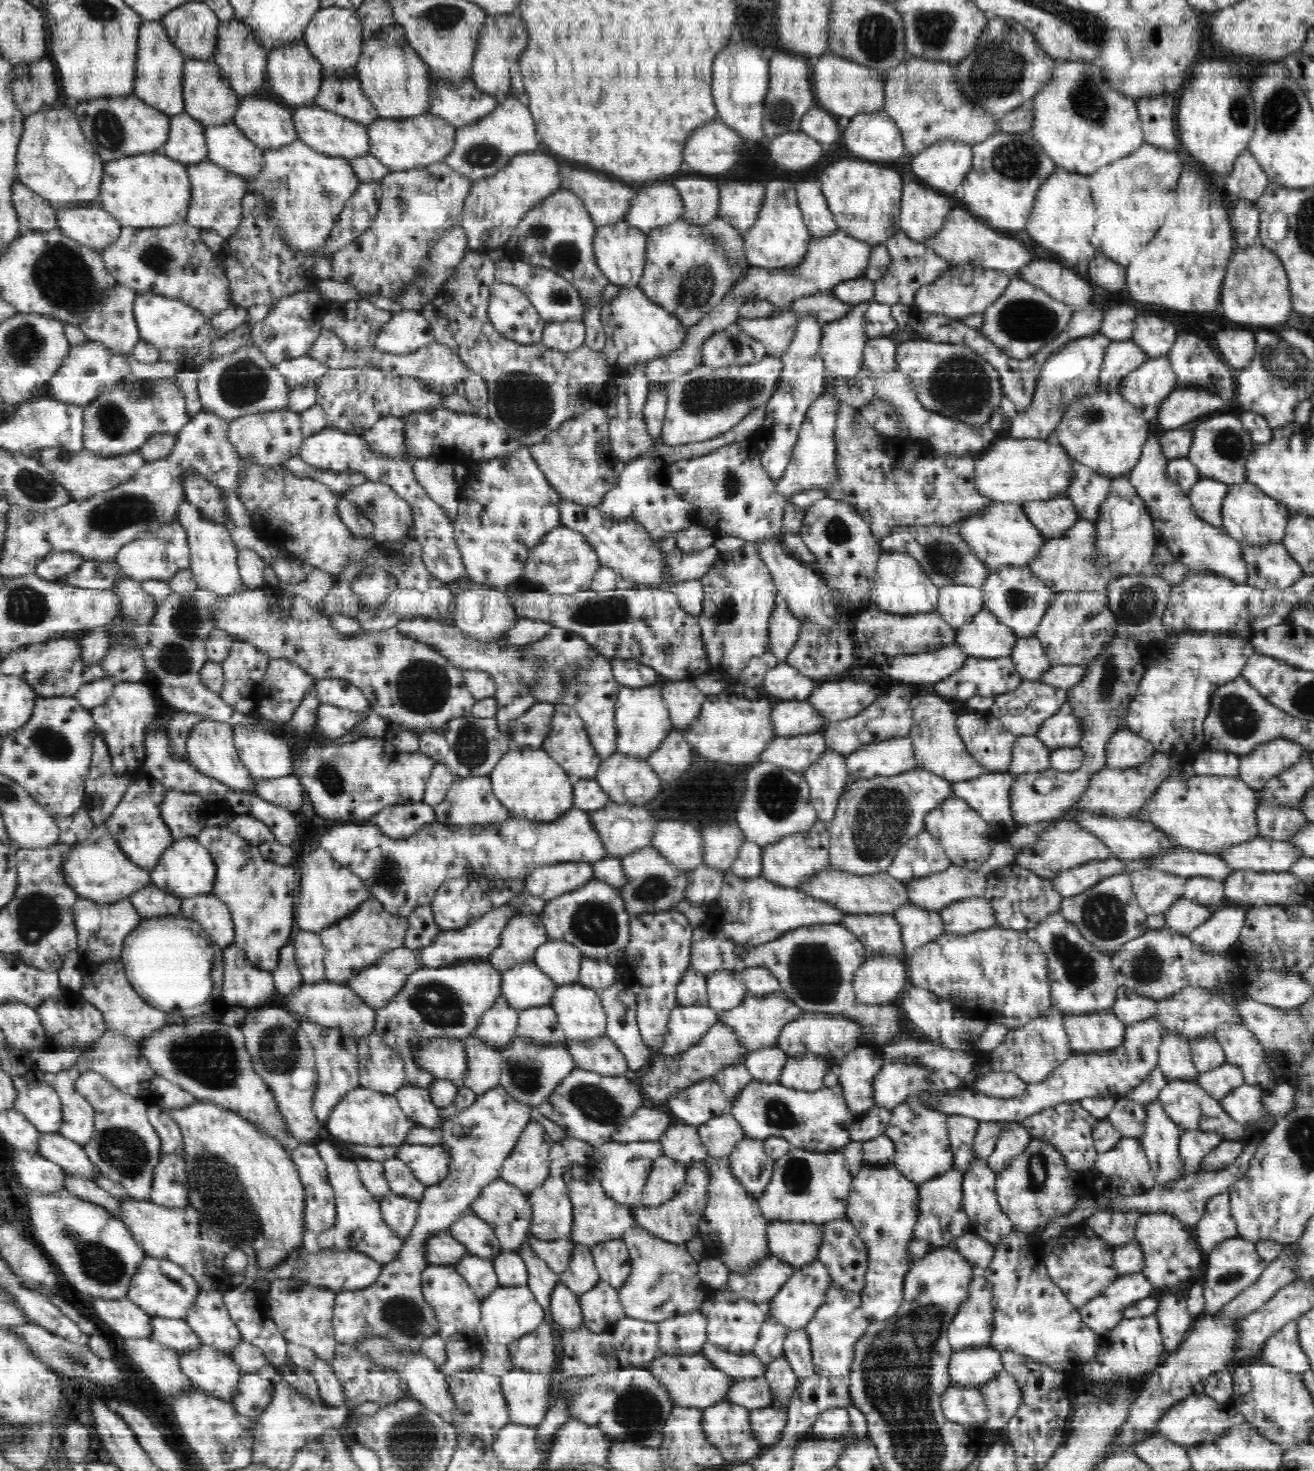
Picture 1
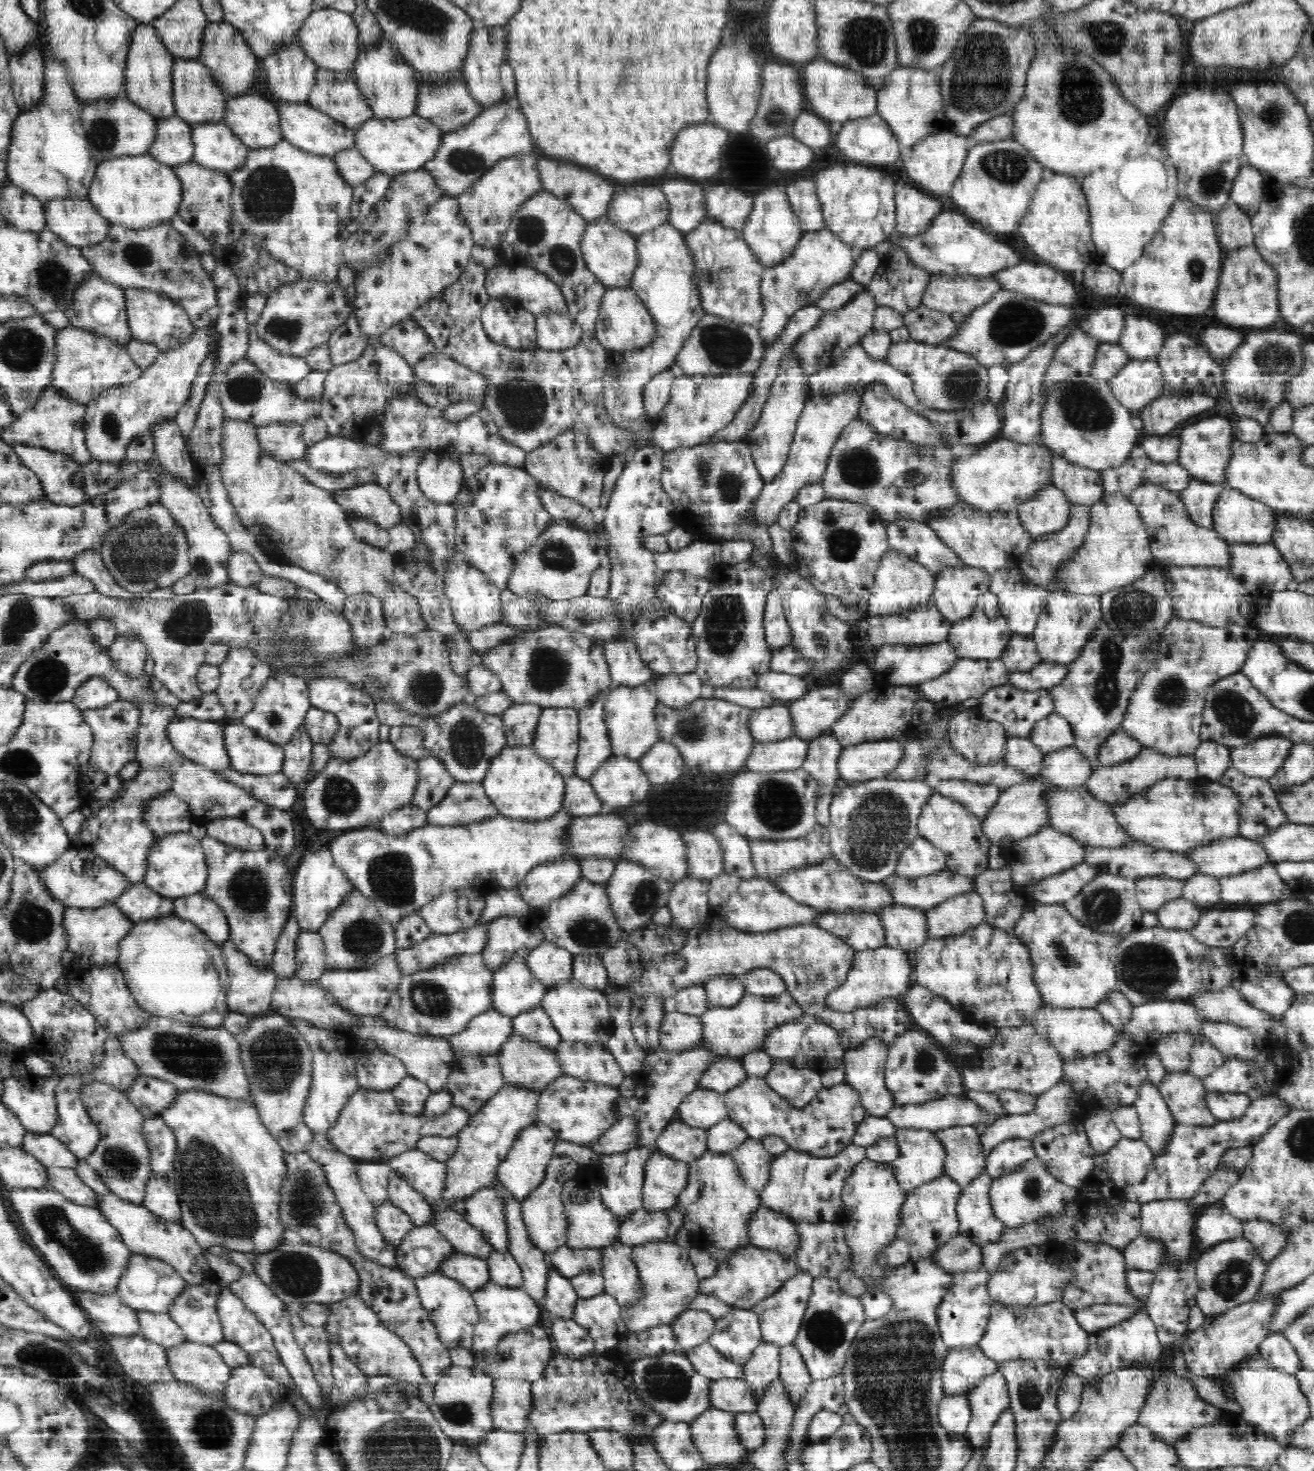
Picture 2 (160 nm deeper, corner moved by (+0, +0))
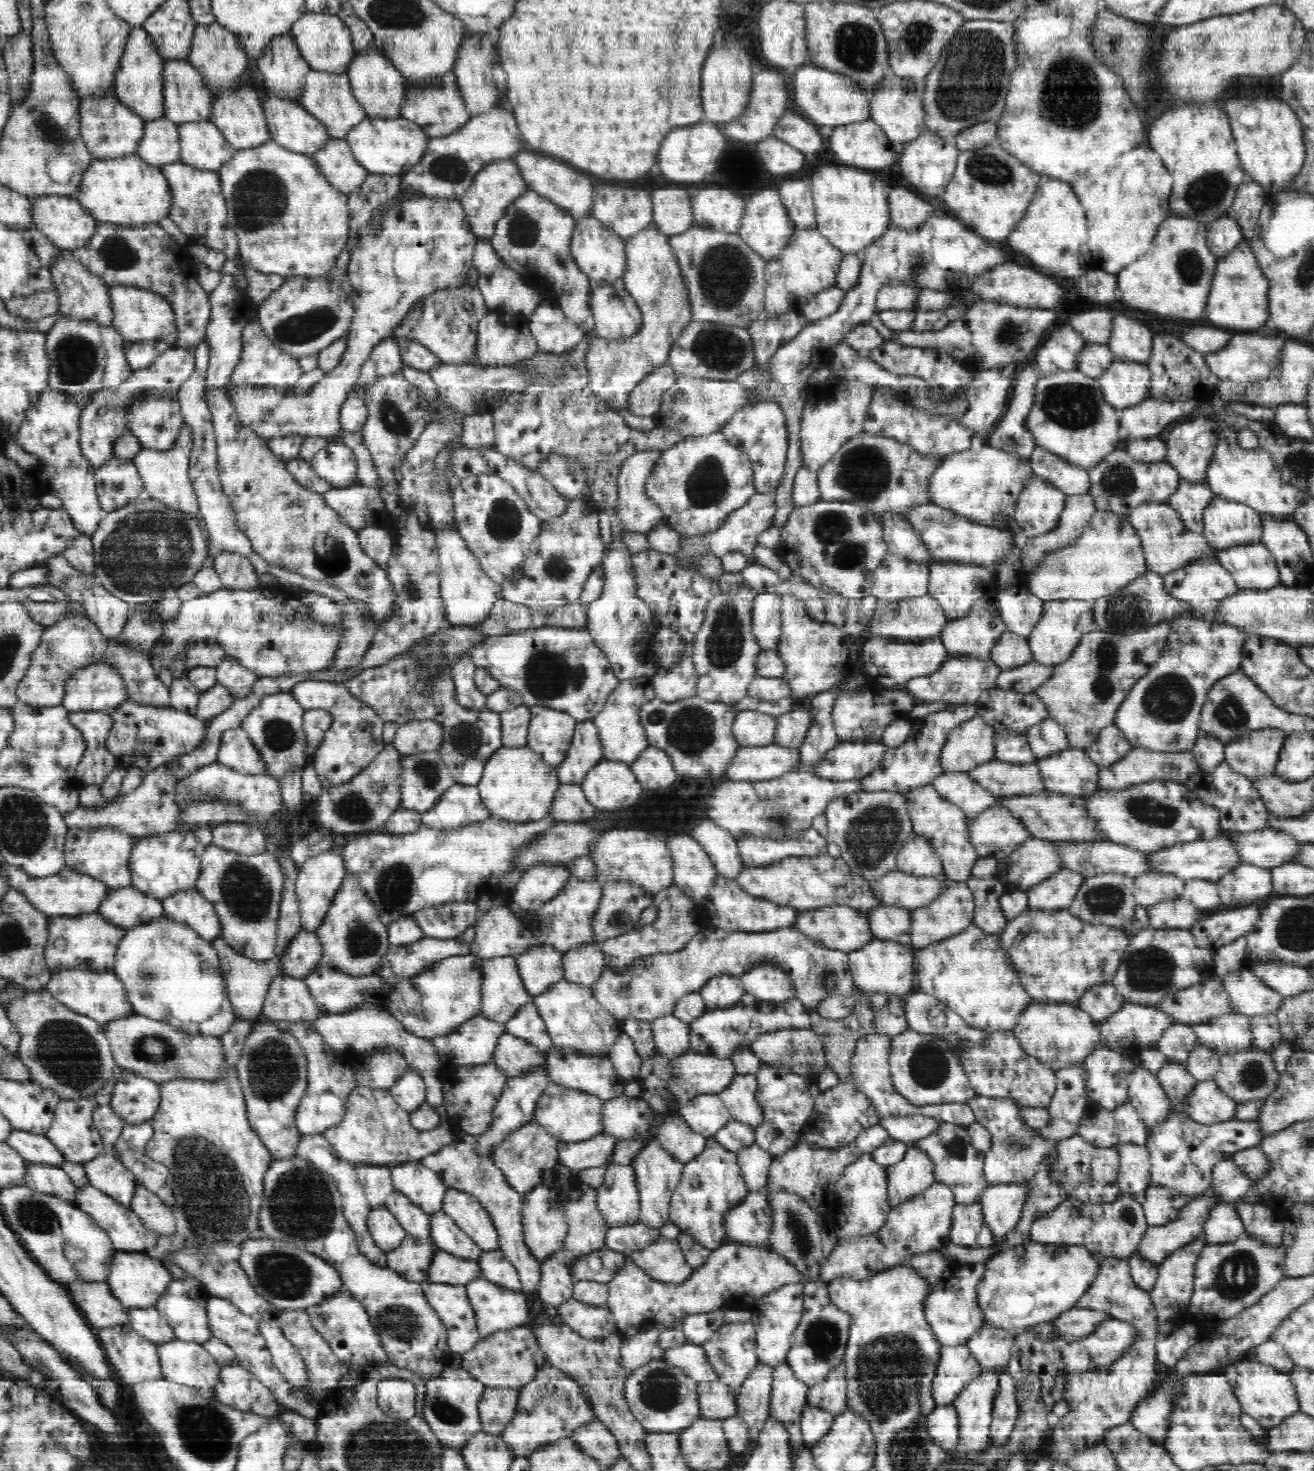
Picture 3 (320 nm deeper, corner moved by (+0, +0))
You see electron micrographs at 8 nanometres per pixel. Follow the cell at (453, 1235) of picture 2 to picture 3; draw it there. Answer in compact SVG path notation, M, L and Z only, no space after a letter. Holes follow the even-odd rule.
M441 1210L431 1214L430 1228L432 1242L443 1252L468 1261L477 1261L484 1252L470 1236L458 1228L454 1219Z

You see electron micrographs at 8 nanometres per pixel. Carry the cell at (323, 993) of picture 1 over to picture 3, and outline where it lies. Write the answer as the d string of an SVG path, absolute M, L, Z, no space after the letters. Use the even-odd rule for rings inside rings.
M286 974L278 975L271 983L261 1010L260 1019L269 1021L315 1021L320 1015L327 1014L309 993L303 979Z

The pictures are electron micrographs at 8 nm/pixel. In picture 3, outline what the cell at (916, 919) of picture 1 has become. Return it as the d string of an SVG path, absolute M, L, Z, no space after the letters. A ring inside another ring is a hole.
M880 905L866 912L874 938L910 945L910 911L893 905Z

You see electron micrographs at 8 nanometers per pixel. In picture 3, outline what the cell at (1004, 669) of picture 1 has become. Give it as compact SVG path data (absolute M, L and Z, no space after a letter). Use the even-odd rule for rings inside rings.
M951 656L942 666L928 676L919 676L905 682L903 690L908 691L920 702L945 702L953 705L974 705L981 698L981 692L997 686L1001 668L990 658L980 660L974 657Z

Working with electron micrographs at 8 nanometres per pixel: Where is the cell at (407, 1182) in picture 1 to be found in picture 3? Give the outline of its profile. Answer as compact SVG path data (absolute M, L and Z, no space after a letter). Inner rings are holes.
M392 1192L384 1206L398 1219L407 1236L416 1240L431 1236L431 1214L424 1212L401 1192Z

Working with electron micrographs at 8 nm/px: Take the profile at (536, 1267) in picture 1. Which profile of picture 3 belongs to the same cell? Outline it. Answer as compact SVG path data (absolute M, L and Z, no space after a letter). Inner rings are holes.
M458 1133L448 1146L430 1154L430 1156L425 1156L420 1161L426 1168L437 1172L448 1189L454 1188L462 1192L469 1192L478 1199L482 1208L489 1212L494 1226L497 1228L499 1250L510 1263L514 1264L522 1282L523 1292L529 1293L538 1290L541 1280L541 1263L534 1259L523 1238L521 1214L524 1195L516 1192L506 1182L504 1173L494 1164L491 1156L478 1153L476 1137Z

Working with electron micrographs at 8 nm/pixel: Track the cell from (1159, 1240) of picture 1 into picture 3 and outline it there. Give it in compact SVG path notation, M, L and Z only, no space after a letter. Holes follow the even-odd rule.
M1150 1185L1144 1192L1143 1211L1150 1227L1161 1227L1177 1219L1189 1197L1174 1189Z

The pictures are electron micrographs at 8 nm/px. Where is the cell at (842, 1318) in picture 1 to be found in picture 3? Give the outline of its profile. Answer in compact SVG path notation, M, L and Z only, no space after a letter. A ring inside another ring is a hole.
M809 1281L804 1285L803 1313L800 1325L793 1334L793 1343L785 1358L785 1364L792 1369L796 1379L809 1388L826 1379L832 1369L843 1364L845 1348L852 1317L832 1305L828 1293L828 1283L824 1281Z

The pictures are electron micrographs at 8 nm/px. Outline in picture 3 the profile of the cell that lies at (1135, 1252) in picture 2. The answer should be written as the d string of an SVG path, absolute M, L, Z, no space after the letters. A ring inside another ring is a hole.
M1208 1188L1202 1195L1192 1195L1189 1197L1188 1204L1184 1206L1180 1213L1178 1213L1177 1219L1169 1222L1168 1224L1162 1225L1161 1227L1148 1227L1142 1241L1138 1245L1136 1254L1142 1256L1145 1261L1152 1263L1164 1263L1169 1254L1175 1252L1185 1246L1194 1242L1198 1239L1198 1236L1202 1235L1204 1222L1206 1222L1209 1216L1210 1210L1214 1208L1219 1202L1218 1196L1216 1196L1214 1190Z

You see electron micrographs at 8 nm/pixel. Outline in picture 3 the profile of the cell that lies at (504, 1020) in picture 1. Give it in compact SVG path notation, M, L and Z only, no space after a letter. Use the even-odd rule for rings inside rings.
M478 1014L450 1034L435 1036L433 1044L442 1062L453 1062L457 1067L486 1064L493 1060L494 1049L504 1033L505 1023Z

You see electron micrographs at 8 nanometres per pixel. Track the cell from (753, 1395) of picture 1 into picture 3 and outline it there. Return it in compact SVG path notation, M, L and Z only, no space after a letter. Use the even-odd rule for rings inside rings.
M718 1381L698 1384L698 1404L701 1418L727 1419L737 1414L737 1396L728 1385Z

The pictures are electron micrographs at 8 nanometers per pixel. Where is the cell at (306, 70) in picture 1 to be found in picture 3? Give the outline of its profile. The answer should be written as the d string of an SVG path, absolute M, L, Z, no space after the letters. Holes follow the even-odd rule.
M291 34L274 38L257 58L257 65L268 83L269 98L276 96L290 99L294 104L298 102L310 65L301 57Z

